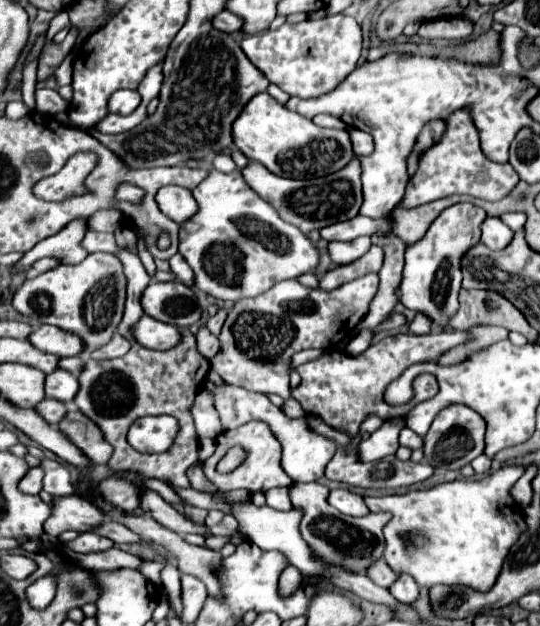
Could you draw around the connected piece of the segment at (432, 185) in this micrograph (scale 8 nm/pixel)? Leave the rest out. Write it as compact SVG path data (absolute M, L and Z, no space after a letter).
M462 107L462 109L456 109L452 115L448 115L446 131L442 133L440 141L436 141L434 145L430 145L426 151L420 153L418 169L410 177L406 195L402 197L398 207L414 209L418 205L424 205L448 195L470 195L484 201L500 201L512 193L518 181L520 177L510 163L496 163L484 155L484 151L480 149L478 129L474 125L470 109Z

